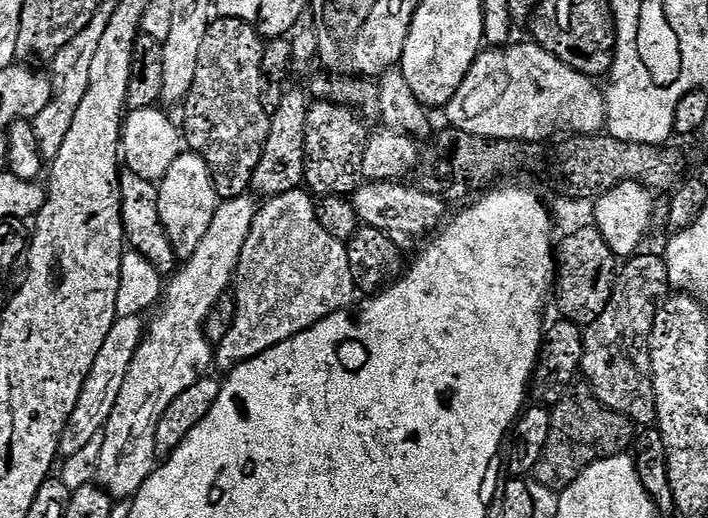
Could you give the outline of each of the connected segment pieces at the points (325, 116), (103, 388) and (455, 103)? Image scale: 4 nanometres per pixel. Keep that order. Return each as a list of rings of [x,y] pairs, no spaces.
[[[313,103],[304,116],[304,179],[313,197],[347,197],[358,184],[358,165],[362,151],[360,124],[337,103]]]
[[[127,315],[119,317],[113,323],[112,328],[106,334],[106,338],[102,342],[98,354],[94,358],[92,368],[88,372],[88,377],[84,380],[78,400],[72,407],[72,415],[69,416],[67,424],[64,425],[63,433],[58,441],[58,452],[61,457],[67,458],[72,453],[79,451],[84,444],[89,443],[97,433],[101,431],[102,420],[96,415],[100,412],[100,407],[107,405],[110,400],[110,393],[113,391],[114,385],[122,381],[128,372],[128,366],[132,361],[136,349],[140,346],[143,334],[146,330],[145,321],[139,315]]]
[[[535,42],[528,44],[512,44],[492,46],[492,49],[481,51],[470,66],[462,86],[447,104],[448,128],[456,128],[459,132],[481,136],[487,140],[544,140],[561,128],[564,134],[596,134],[606,124],[606,100],[596,89],[597,81],[574,71],[558,58],[554,58],[545,48]]]

